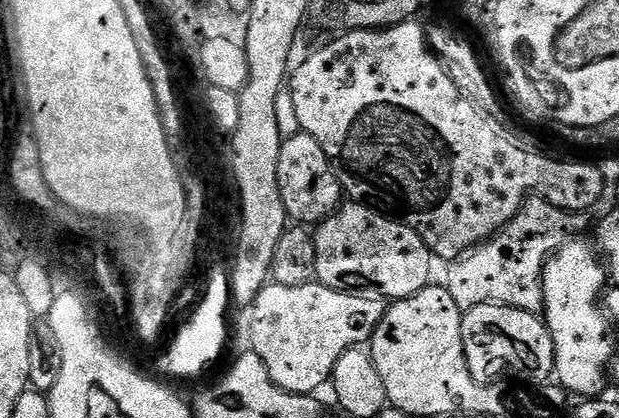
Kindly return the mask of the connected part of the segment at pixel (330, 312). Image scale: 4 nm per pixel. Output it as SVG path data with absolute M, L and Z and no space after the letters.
M315 280L298 288L286 288L265 284L250 307L252 319L248 322L248 334L252 337L250 350L266 364L270 380L286 392L315 395L320 385L327 383L334 372L334 364L348 350L363 347L378 328L386 309L385 299L364 294L347 294L334 288L326 288Z

